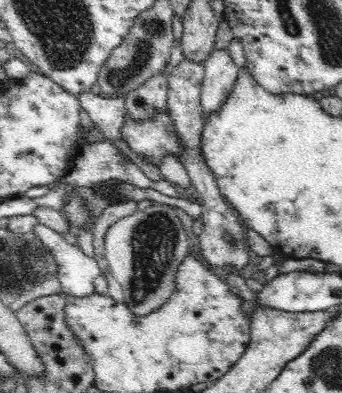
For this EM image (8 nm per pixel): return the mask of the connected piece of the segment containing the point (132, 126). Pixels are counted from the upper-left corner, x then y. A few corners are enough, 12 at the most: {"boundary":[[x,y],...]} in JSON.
{"boundary":[[168,108],[127,117],[120,139],[141,161],[185,165]]}

